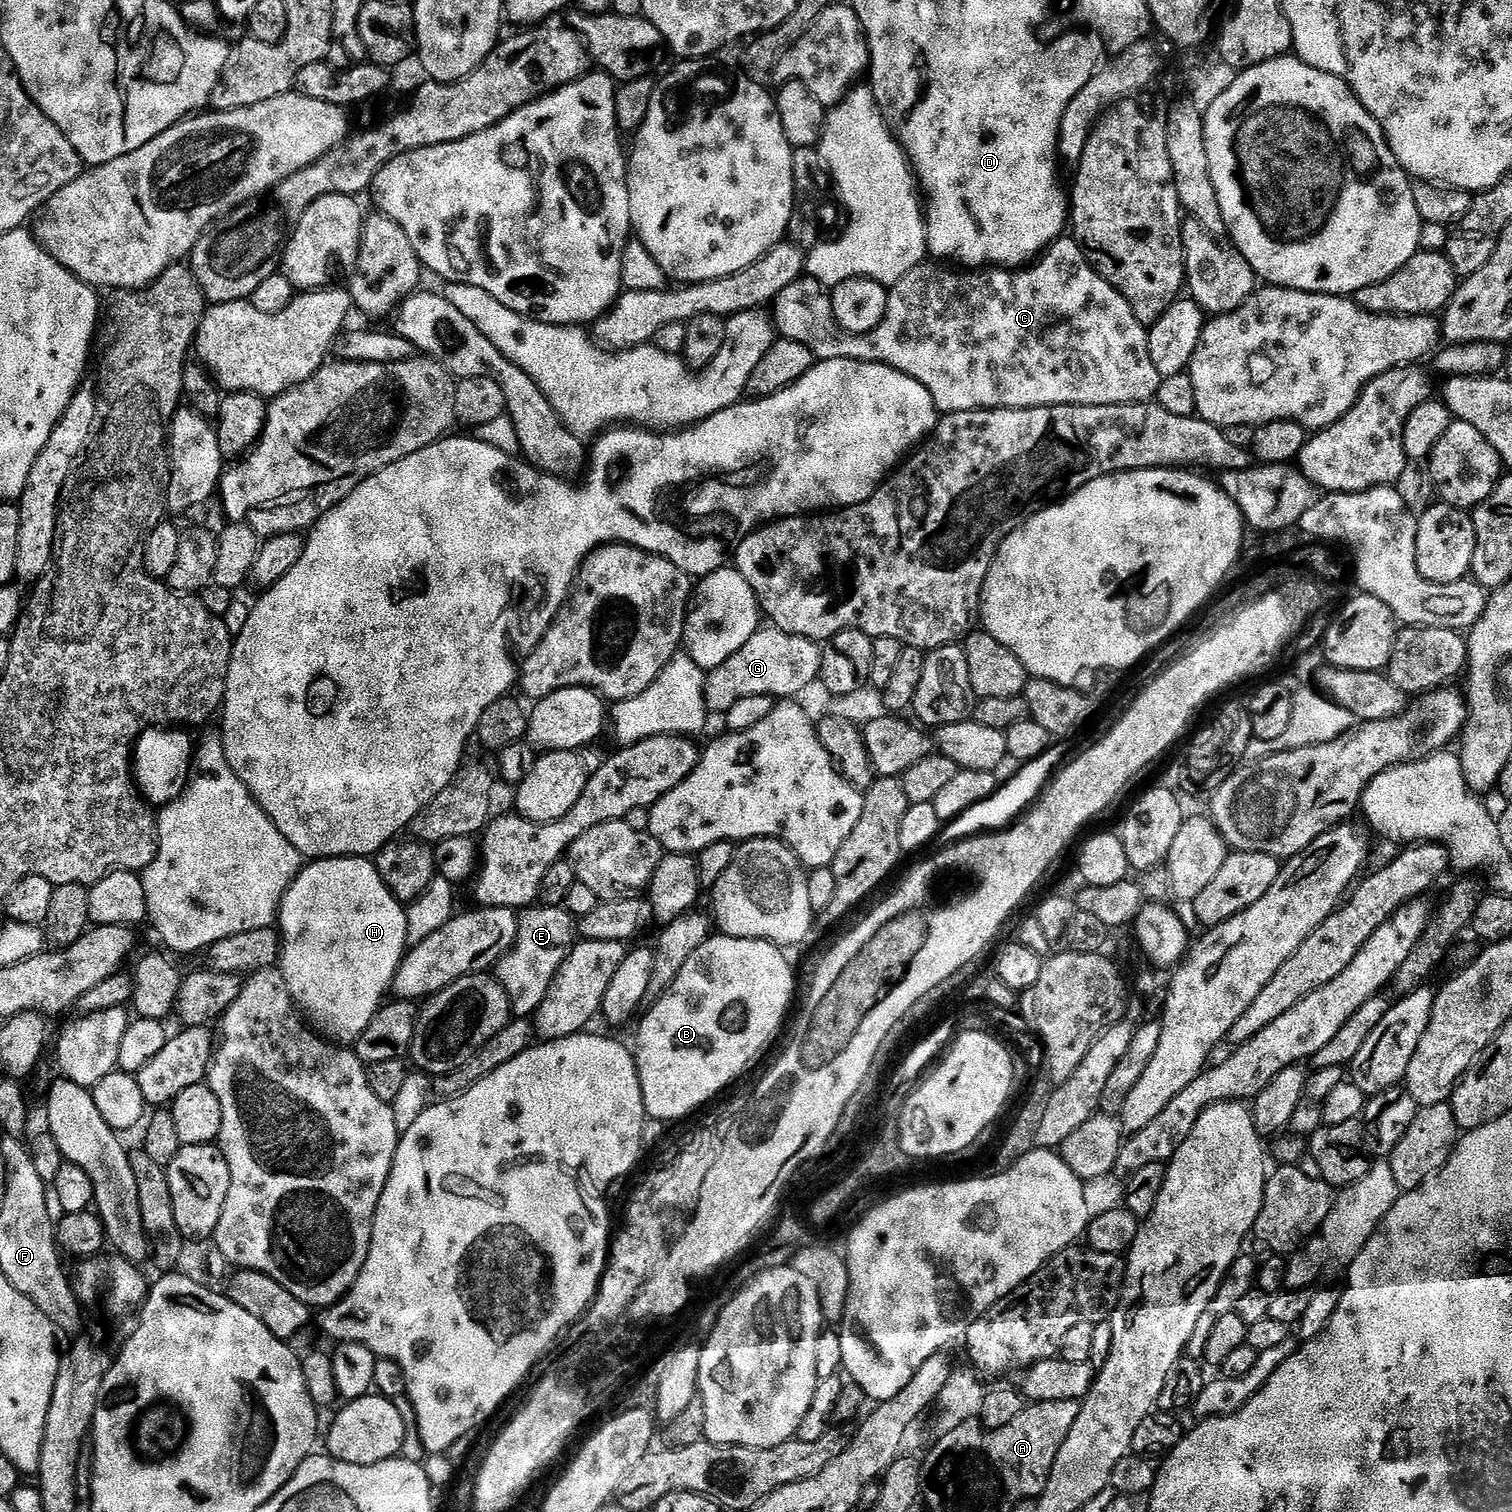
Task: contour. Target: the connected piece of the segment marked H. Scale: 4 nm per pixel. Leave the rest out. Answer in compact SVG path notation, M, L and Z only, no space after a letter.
M328 854L323 858L316 858L313 864L308 864L292 881L288 884L288 889L284 892L284 897L280 900L280 928L278 927L278 936L282 943L279 945L278 967L284 985L288 987L288 993L292 996L292 1003L306 1017L307 1023L319 1035L333 1041L339 1042L344 1046L355 1045L356 1039L366 1030L376 1013L380 1011L385 1003L384 995L390 992L393 987L393 980L396 972L399 970L400 963L404 960L406 949L409 947L407 940L407 914L405 905L397 900L396 896L382 882L378 874L375 863L368 856L354 856L351 854Z

